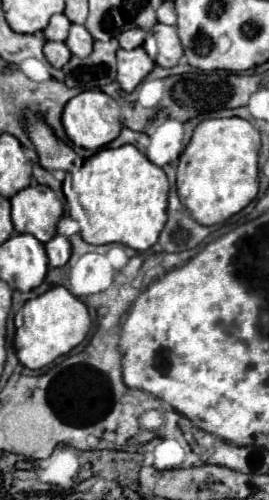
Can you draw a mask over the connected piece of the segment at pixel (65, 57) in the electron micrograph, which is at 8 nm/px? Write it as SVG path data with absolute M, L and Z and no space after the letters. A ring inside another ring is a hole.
M48 41L46 45L44 45L44 55L46 55L46 59L54 65L54 67L64 67L68 61L70 61L70 57L72 57L72 53L70 53L70 49L66 47L66 43L54 43L54 41Z

